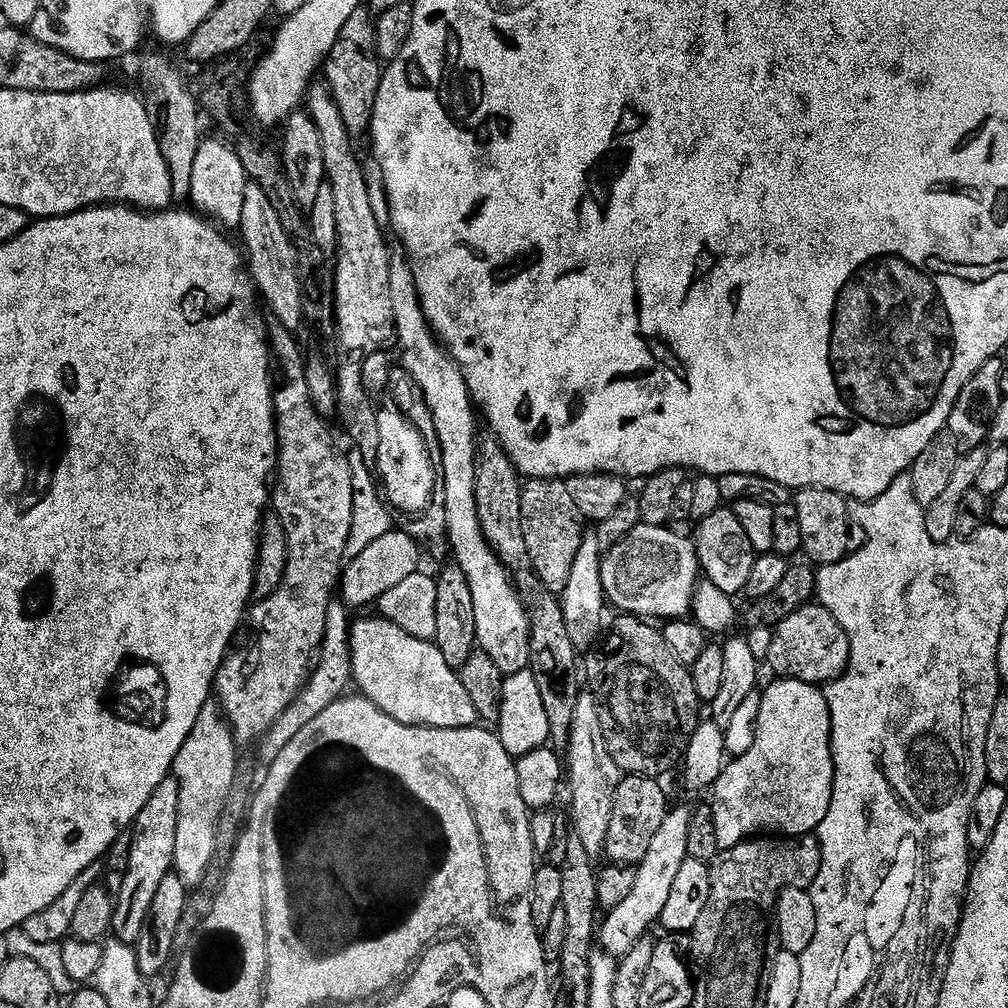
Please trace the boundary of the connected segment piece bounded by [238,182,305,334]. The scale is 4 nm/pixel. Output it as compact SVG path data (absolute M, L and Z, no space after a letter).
M254 182L246 186L246 198L242 201L242 222L238 229L244 235L243 251L246 263L252 273L252 282L262 297L263 303L272 311L272 320L283 326L288 332L296 334L305 323L302 310L302 290L298 282L298 266L296 251L292 239L282 230L282 222L278 222L278 214L266 194Z

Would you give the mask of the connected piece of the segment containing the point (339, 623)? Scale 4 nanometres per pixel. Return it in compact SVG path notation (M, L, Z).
M334 602L330 606L330 610L326 610L325 630L322 634L318 655L314 660L314 667L309 671L308 678L305 680L303 688L300 689L300 693L294 698L294 702L290 702L290 706L286 706L283 714L268 727L267 732L259 741L260 756L258 755L258 760L261 765L267 766L275 762L282 754L282 750L286 750L289 742L298 735L298 730L302 730L302 726L314 722L314 718L318 718L318 714L322 714L322 710L326 710L326 706L330 706L349 691L350 685L353 683L352 651L350 650L352 622L350 609L343 602Z

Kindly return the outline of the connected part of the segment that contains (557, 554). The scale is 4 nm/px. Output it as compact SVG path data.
M529 479L520 489L522 506L522 538L526 538L526 550L530 554L536 577L546 590L562 594L570 574L574 570L574 558L578 558L578 546L586 531L584 515L578 510L564 480Z

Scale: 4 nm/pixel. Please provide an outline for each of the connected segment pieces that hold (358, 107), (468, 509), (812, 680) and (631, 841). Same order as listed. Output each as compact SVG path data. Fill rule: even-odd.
M364 10L350 14L346 26L342 26L342 34L338 34L338 42L334 42L334 50L330 50L322 65L322 80L328 85L338 114L353 138L359 138L363 132L365 135L371 129L381 75L382 64L376 55L376 25L373 17Z
M396 258L392 261L392 269L390 270L390 302L394 302L394 322L396 323L396 344L400 352L404 355L404 366L403 371L406 373L407 379L416 384L416 391L419 393L419 398L422 401L423 407L426 411L426 416L432 421L432 432L434 433L434 440L440 443L440 452L438 448L438 468L442 473L442 493L445 496L445 502L442 505L442 511L444 511L444 519L442 524L447 528L446 540L451 546L454 555L454 563L460 567L462 574L466 578L466 582L470 586L470 594L474 598L474 622L476 623L476 642L479 651L485 652L492 661L494 666L498 666L498 670L502 670L505 676L513 676L515 672L525 671L529 667L530 657L528 654L528 647L530 646L530 622L528 621L528 612L524 609L524 603L520 601L520 595L516 593L516 586L512 583L512 577L507 568L500 563L500 559L492 553L492 547L486 542L486 538L482 534L482 528L478 522L478 510L476 509L476 499L474 498L474 478L476 477L476 453L478 451L478 435L476 436L476 420L478 424L478 416L474 411L474 405L472 403L472 396L468 392L468 387L464 381L464 375L462 374L456 363L451 360L451 357L447 352L444 351L443 347L438 343L433 331L428 326L428 320L424 316L424 308L420 305L420 297L416 295L416 284L412 281L412 270L407 261L404 258Z
M819 602L794 610L774 628L774 643L770 646L766 664L776 671L775 675L789 680L801 680L807 684L827 686L838 679L850 662L850 638L842 626Z
M625 775L616 787L614 794L614 810L610 814L610 830L606 830L604 856L611 863L635 866L646 858L646 850L650 850L650 841L670 811L668 796L660 785L659 779L651 776Z

